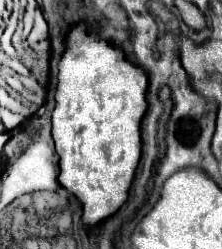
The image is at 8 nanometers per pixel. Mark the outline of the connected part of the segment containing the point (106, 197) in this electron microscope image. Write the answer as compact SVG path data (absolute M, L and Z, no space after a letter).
M83 24L71 28L67 50L59 62L53 140L59 154L59 182L79 198L87 226L109 218L127 200L141 156L139 126L147 110L145 92L143 68L131 64L119 48L97 34L85 32Z

